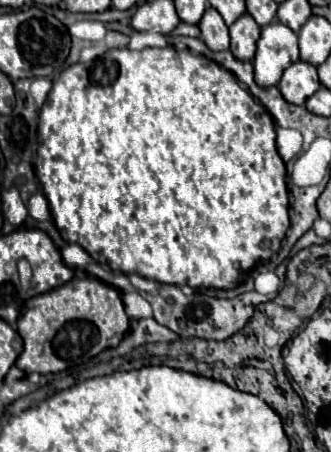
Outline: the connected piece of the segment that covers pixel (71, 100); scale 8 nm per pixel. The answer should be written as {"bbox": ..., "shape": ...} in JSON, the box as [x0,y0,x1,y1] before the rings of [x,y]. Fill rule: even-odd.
{"bbox":[36,46,290,290],"shape":[[[172,46],[144,50],[118,48],[108,50],[90,64],[78,62],[66,68],[54,82],[48,100],[40,108],[38,152],[36,176],[48,200],[60,236],[66,242],[80,244],[98,264],[106,264],[112,270],[124,274],[140,274],[160,284],[186,284],[192,288],[206,286],[230,290],[242,284],[242,280],[252,272],[254,266],[270,260],[272,254],[278,252],[290,226],[286,168],[276,150],[276,130],[272,116],[248,94],[248,90],[240,86],[238,78],[232,72],[224,70],[216,62],[206,60],[204,56],[192,54],[190,50],[178,52]]]}

